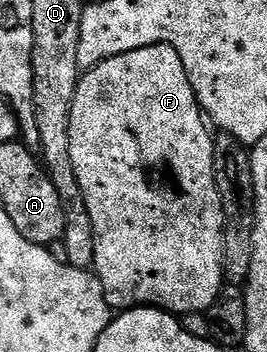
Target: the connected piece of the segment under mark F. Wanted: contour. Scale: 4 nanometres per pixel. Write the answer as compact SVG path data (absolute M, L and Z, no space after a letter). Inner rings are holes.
M154 44L145 46L141 50L133 50L129 54L117 54L117 58L109 58L95 68L86 69L80 75L77 94L73 94L73 110L69 118L69 158L73 158L73 170L77 174L77 182L81 182L81 190L85 194L85 206L89 206L89 218L93 218L93 234L95 235L93 271L99 277L103 287L105 302L113 310L146 306L162 308L164 312L172 314L206 313L224 291L223 203L221 194L217 190L215 171L213 170L214 149L215 141L212 129L193 94L189 74L185 74L185 65L181 63L181 54L177 54L177 50L173 46ZM155 164L159 164L159 168L171 168L171 172L175 172L175 176L179 176L179 188L183 188L183 192L155 192L155 188L147 188L147 184L143 184L143 172L147 172L147 168L155 168Z

